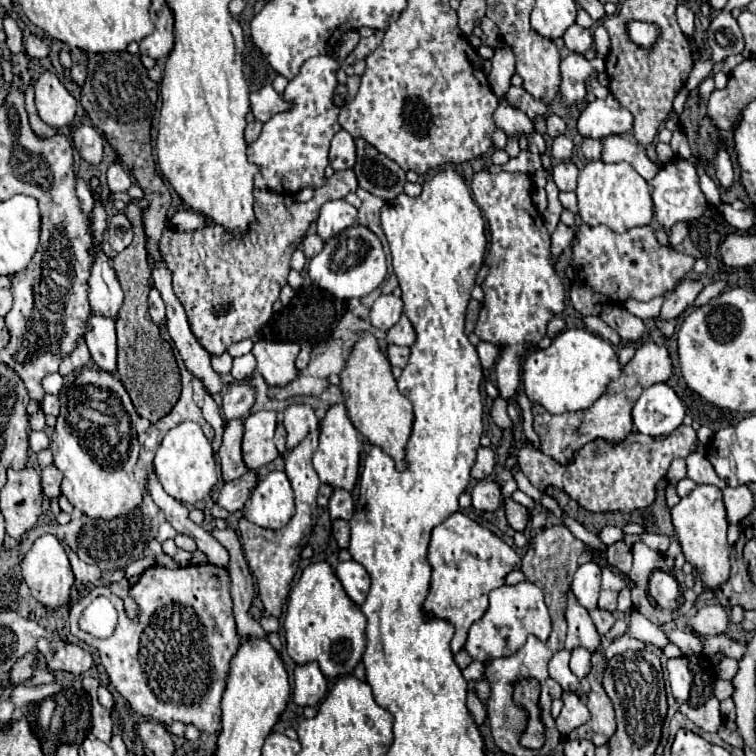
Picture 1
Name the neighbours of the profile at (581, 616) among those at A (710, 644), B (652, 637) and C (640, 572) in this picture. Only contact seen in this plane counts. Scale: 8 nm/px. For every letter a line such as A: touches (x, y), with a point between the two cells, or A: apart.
A: apart
B: apart
C: apart

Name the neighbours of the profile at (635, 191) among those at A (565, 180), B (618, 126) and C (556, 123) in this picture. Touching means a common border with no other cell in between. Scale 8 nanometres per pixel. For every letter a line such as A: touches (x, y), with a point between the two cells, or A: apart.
A: touches (576, 181)
B: apart
C: apart

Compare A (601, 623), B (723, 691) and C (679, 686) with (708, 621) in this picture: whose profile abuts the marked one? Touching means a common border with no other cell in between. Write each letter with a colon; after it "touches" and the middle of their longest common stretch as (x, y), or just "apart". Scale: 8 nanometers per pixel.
A: apart
B: apart
C: apart

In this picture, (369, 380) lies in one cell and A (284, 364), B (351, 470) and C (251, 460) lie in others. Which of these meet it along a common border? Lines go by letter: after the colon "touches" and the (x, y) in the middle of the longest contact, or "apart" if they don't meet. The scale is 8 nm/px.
A: apart
B: touches (351, 421)
C: apart

